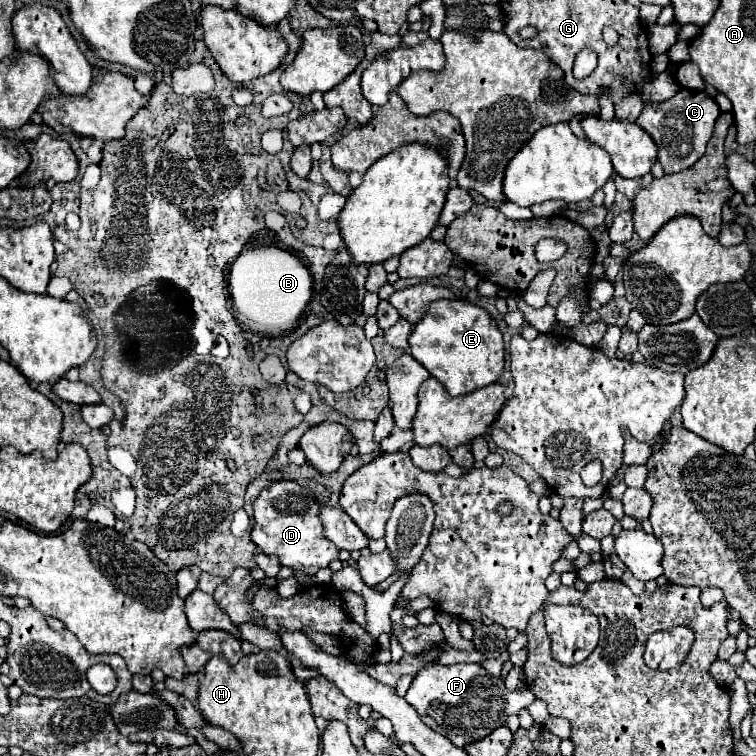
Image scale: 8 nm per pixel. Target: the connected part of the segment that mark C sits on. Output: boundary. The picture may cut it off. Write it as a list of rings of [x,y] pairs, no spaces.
[[[682,88],[670,100],[646,102],[642,108],[642,114],[638,116],[638,124],[654,138],[658,146],[658,160],[664,172],[674,174],[684,168],[690,168],[704,155],[718,116],[720,116],[720,108],[706,92]]]

